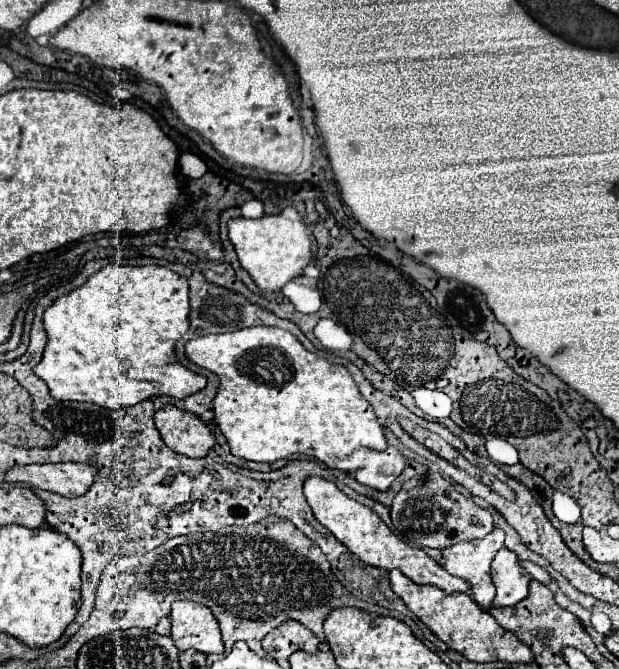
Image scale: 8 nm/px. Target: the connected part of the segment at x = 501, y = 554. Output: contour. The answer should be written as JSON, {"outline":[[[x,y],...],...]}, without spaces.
{"outline":[[[502,547],[492,561],[492,581],[496,585],[496,607],[516,605],[528,595],[530,573],[518,565],[518,557]]]}

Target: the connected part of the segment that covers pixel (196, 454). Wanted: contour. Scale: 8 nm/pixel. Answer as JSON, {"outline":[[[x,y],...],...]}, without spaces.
{"outline":[[[164,405],[160,411],[156,411],[154,421],[162,435],[162,441],[174,453],[200,459],[206,457],[216,443],[212,431],[200,417],[174,405]]]}

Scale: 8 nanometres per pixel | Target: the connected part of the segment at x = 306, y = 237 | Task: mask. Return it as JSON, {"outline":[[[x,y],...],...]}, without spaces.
{"outline":[[[264,215],[260,219],[230,219],[228,239],[238,253],[240,265],[250,273],[262,291],[280,291],[288,281],[302,275],[302,269],[312,261],[310,227],[300,219],[286,219],[284,215]]]}

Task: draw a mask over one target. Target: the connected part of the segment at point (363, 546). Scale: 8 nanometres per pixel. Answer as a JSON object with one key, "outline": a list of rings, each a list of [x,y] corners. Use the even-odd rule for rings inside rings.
{"outline":[[[310,477],[304,483],[304,495],[308,499],[308,505],[312,507],[314,517],[332,531],[332,535],[344,543],[360,561],[384,569],[384,571],[392,571],[392,569],[400,569],[408,579],[412,579],[418,585],[434,585],[438,589],[442,589],[444,593],[468,593],[470,585],[460,579],[450,575],[442,565],[438,565],[432,557],[428,557],[422,549],[418,547],[410,547],[404,541],[400,541],[388,527],[386,523],[368,507],[360,505],[358,501],[350,499],[348,495],[344,495],[332,481],[326,481],[322,477]]]}

